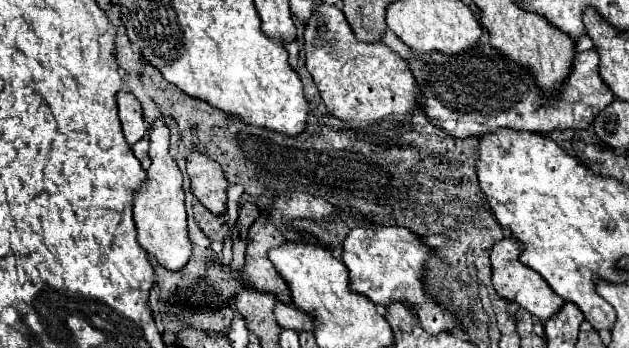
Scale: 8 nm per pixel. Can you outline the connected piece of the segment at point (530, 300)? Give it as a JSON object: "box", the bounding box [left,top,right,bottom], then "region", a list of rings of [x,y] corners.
{"box":[490,236,564,320],"region":[[[514,236],[510,238],[504,238],[502,242],[494,244],[492,252],[490,252],[490,260],[492,260],[492,284],[494,284],[494,290],[498,292],[498,296],[502,296],[504,300],[510,300],[510,302],[516,302],[520,304],[522,308],[526,308],[532,316],[540,318],[540,320],[548,320],[550,316],[554,316],[562,306],[564,306],[564,300],[548,286],[548,282],[538,274],[534,272],[532,268],[524,266],[518,256],[522,252],[522,244],[520,242],[512,242],[516,240]]]}

